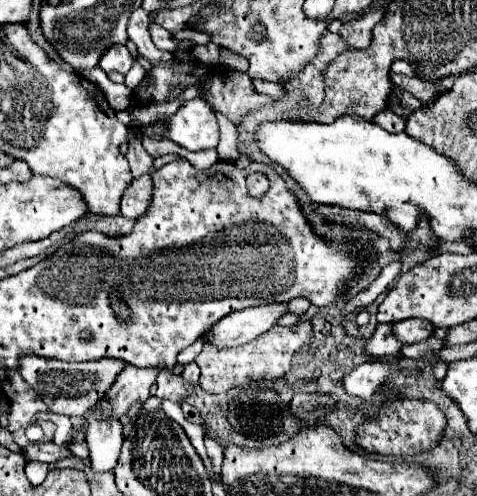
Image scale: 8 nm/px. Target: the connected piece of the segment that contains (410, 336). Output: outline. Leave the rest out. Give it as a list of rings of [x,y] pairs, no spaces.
[[[402,320],[392,324],[392,334],[402,344],[414,344],[426,340],[434,332],[434,326],[426,320]]]

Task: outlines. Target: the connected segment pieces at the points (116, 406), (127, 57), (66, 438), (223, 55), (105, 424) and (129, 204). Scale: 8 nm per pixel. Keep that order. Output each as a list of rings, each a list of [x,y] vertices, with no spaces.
[[[128,364],[102,400],[110,402],[110,416],[122,418],[130,406],[136,402],[146,402],[150,398],[150,388],[156,380],[156,374],[156,368],[136,368]]]
[[[112,44],[112,48],[108,48],[104,52],[104,56],[100,56],[100,62],[98,62],[98,66],[104,72],[116,70],[120,74],[126,74],[132,64],[134,64],[134,58],[132,58],[132,54],[128,52],[128,48],[124,44]]]
[[[42,413],[36,417],[37,421],[53,421],[56,425],[54,443],[64,446],[72,440],[72,424],[68,416],[55,413]]]
[[[224,47],[220,48],[220,63],[232,70],[241,72],[247,72],[249,67],[248,60],[245,57]]]
[[[88,416],[90,428],[86,432],[86,444],[90,450],[90,468],[96,474],[114,472],[120,448],[122,448],[122,424],[120,420],[104,418],[96,420],[98,416]]]
[[[152,172],[136,178],[122,196],[120,214],[130,220],[138,220],[148,212],[148,202],[152,202]]]

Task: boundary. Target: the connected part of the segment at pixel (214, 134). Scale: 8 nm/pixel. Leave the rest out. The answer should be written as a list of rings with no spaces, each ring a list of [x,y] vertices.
[[[202,98],[188,100],[168,120],[166,138],[192,152],[216,148],[220,142],[216,112],[212,112],[212,106],[206,104],[206,100]]]

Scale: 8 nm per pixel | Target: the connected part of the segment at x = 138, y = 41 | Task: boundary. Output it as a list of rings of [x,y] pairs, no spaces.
[[[136,8],[128,20],[128,36],[132,38],[132,42],[136,44],[138,52],[148,58],[150,62],[158,62],[158,60],[166,60],[172,62],[174,56],[168,52],[162,52],[158,48],[154,48],[150,34],[148,34],[148,24],[150,24],[150,16],[148,12],[144,12],[144,8]]]

